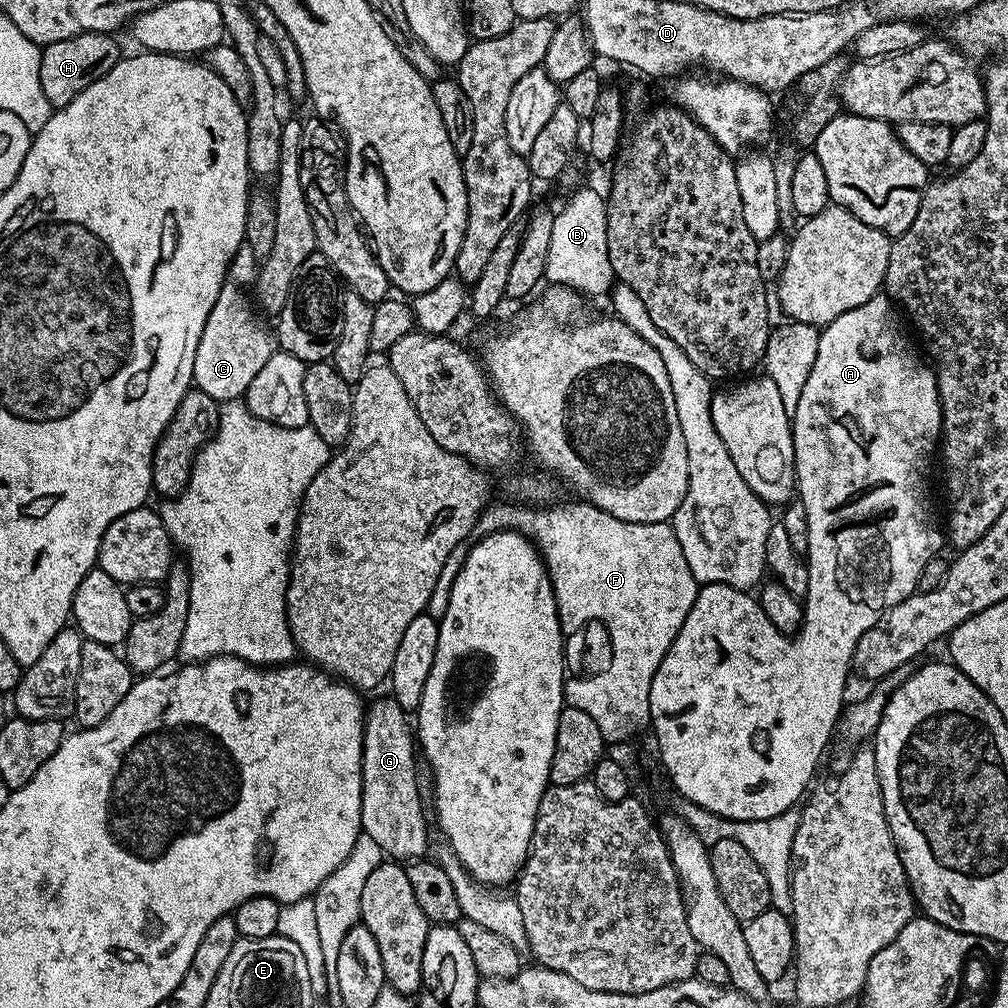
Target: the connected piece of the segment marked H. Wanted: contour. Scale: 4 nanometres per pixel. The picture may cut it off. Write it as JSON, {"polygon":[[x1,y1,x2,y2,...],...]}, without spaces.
{"polygon":[[82,32,70,38,62,38,62,42,43,45,40,54,40,77,42,78,42,94,52,104,53,109,65,108,94,82,98,82,122,58,120,44,115,35,106,32]]}

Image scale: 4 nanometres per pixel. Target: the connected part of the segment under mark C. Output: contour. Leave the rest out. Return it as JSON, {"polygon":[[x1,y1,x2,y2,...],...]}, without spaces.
{"polygon":[[232,282,224,283,218,294,218,302,214,302,214,310,210,310,210,314,206,318,206,326,202,326,202,338,198,342,198,350,194,354,192,379,195,387,210,394,210,398,214,398,218,402,239,401,247,393,250,382,254,382,258,370,262,370,262,366,266,366,266,362,270,362,272,355,278,351,278,341,275,335,270,331,269,325,267,328,256,317,257,309,250,296,249,300,247,294,238,285,232,284]]}

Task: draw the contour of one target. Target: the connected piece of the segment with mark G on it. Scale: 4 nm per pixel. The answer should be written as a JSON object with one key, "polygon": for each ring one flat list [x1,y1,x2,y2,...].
{"polygon":[[384,694,377,698,373,704,369,703,366,708,366,715,364,717,364,753,362,754,362,814,360,815,360,826,362,832,374,838,378,842,383,855,391,858,396,862,411,862,417,858,423,857,424,852,428,848,428,824,424,821,424,804,420,801,420,784,416,781,416,756,418,760,418,748,414,743,414,728,408,725,410,720,409,713,402,710,402,706,398,706,396,699,390,694]]}

